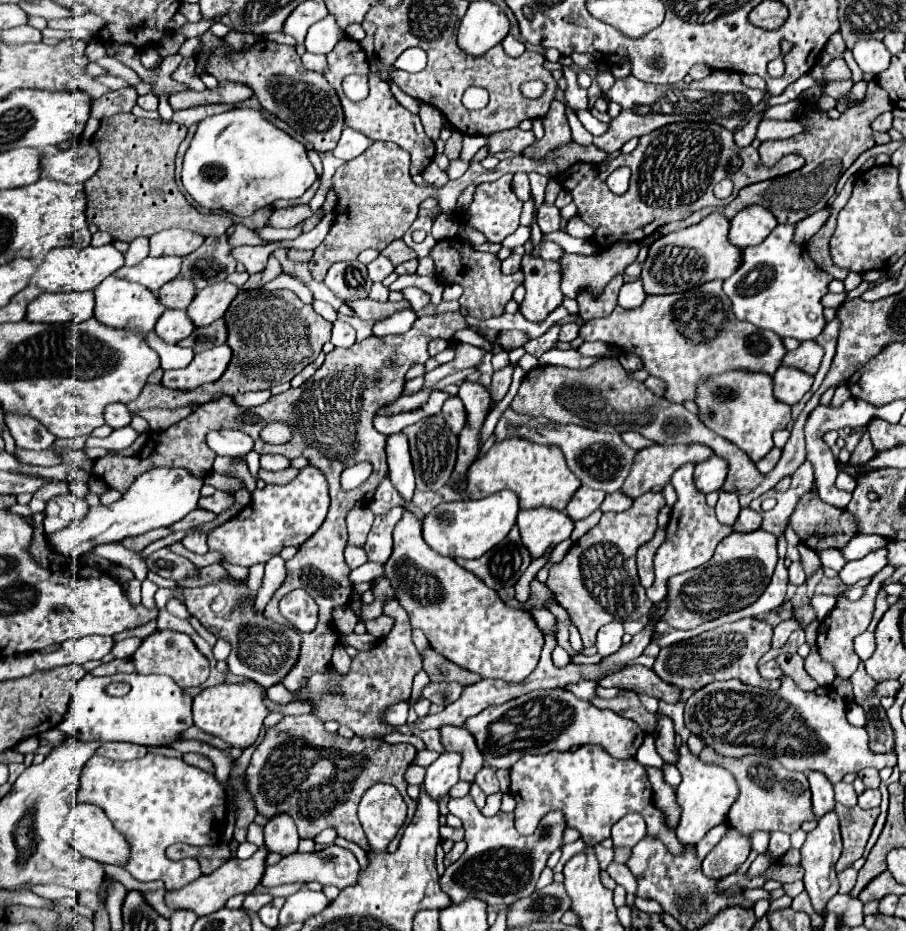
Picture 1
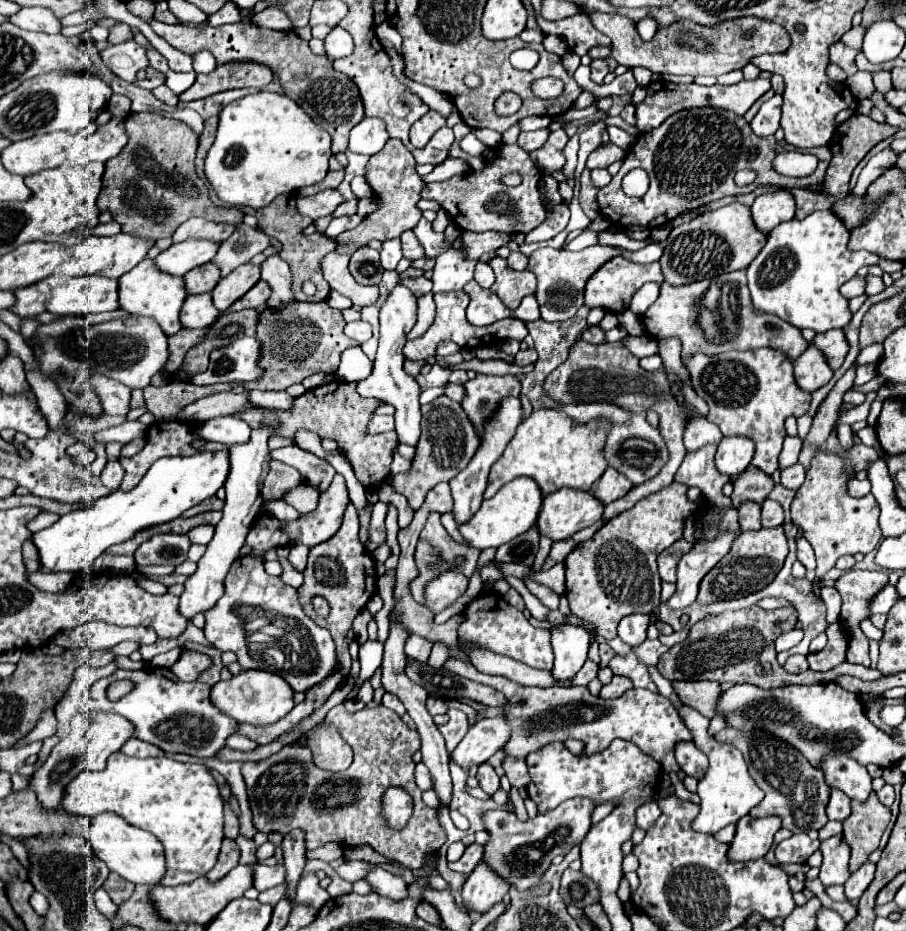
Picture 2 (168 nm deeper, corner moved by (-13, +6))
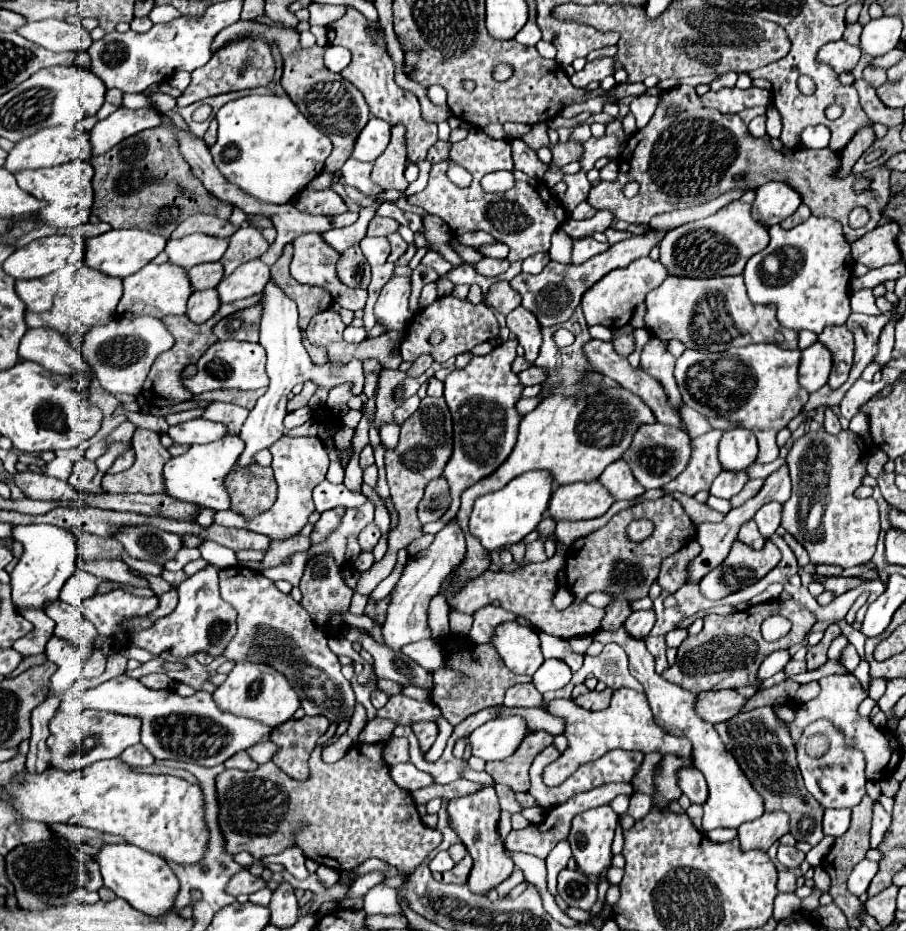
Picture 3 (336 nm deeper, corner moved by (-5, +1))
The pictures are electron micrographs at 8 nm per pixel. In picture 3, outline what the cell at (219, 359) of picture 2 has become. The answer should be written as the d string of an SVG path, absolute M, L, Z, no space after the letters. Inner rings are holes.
M218 341L214 343L200 359L198 359L198 373L194 377L184 379L184 385L190 387L194 395L204 391L214 391L210 387L226 387L226 389L260 389L268 385L268 377L264 371L266 365L266 351L260 343L244 343L244 341Z

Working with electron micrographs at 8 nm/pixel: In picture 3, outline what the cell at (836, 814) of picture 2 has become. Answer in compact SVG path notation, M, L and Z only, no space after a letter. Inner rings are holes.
M826 809L824 811L824 833L840 837L850 825L850 809Z

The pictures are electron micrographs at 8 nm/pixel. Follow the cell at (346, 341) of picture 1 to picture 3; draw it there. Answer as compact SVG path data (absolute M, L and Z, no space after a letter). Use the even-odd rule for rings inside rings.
M346 327L344 329L344 341L346 343L360 343L366 339L364 327Z

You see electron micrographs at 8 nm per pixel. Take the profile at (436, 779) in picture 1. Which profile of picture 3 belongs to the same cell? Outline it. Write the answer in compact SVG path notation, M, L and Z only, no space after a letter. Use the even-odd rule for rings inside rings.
M522 717L492 719L468 735L470 751L484 761L500 761L516 751L524 735L526 721Z

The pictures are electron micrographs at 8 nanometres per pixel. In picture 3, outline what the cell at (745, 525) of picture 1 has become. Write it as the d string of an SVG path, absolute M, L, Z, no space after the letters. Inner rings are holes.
M766 503L766 505L754 515L754 521L756 521L760 533L762 533L766 539L780 527L780 509L782 509L780 503Z

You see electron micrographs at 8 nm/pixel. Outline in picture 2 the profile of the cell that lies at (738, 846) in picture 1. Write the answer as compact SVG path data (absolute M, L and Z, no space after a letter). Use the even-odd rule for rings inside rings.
M746 816L738 822L736 838L730 844L730 860L756 860L764 858L774 842L774 834L782 828L778 816L754 818Z

